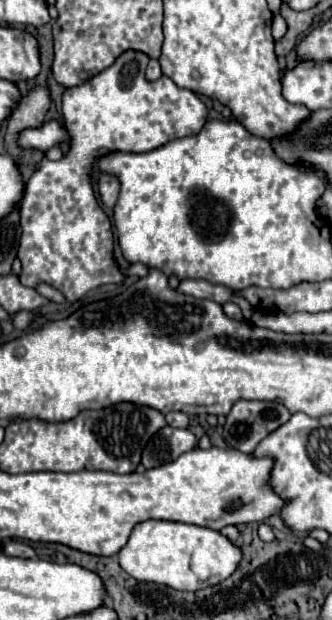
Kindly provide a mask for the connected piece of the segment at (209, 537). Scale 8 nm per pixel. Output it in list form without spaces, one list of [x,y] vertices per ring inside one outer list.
[[[147,519],[133,527],[127,543],[119,549],[117,561],[137,581],[153,581],[181,591],[197,591],[221,583],[239,565],[241,551],[213,529],[177,521]]]

